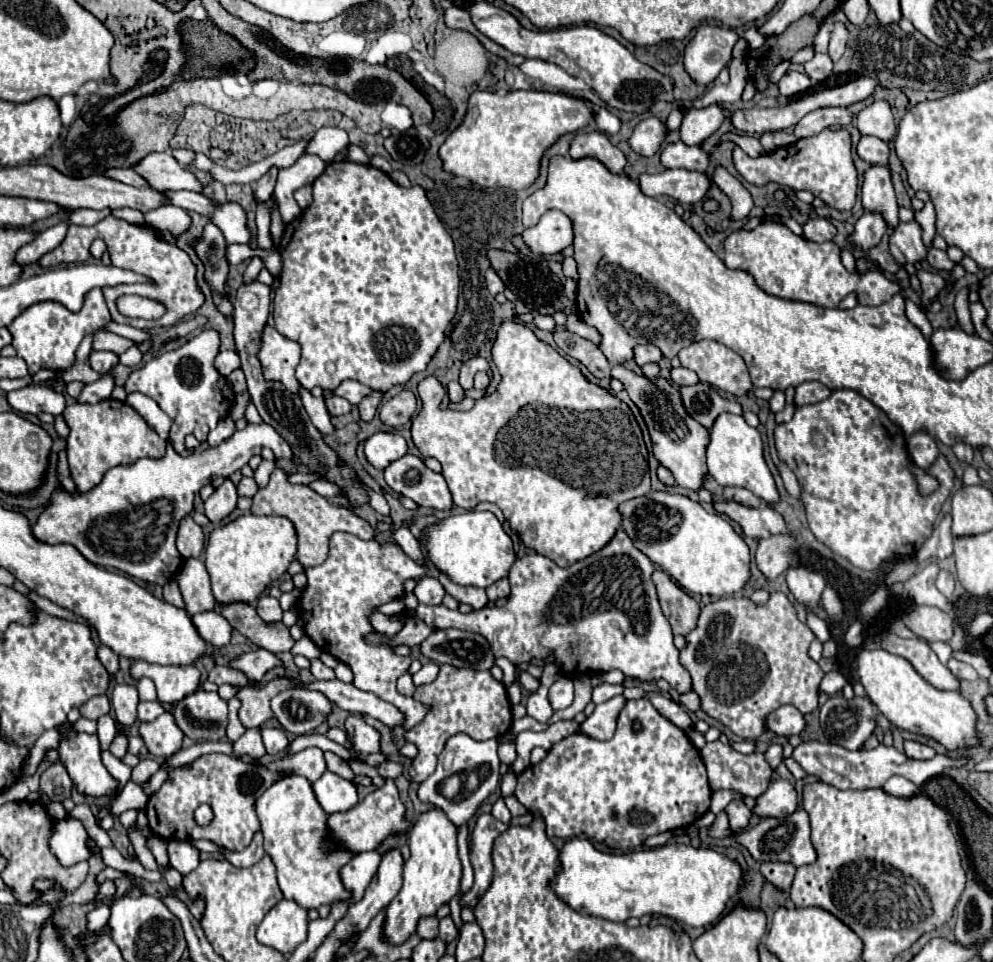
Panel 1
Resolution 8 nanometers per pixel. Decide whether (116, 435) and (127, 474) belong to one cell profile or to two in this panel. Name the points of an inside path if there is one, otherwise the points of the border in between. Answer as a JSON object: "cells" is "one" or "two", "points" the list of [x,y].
{"cells":"two","points":[[91,490],[102,481],[105,473],[113,467],[131,464],[140,458],[162,459],[164,457]]}

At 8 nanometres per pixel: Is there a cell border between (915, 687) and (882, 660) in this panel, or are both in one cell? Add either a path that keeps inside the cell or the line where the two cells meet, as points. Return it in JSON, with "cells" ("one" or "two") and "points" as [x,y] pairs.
{"cells":"one","points":[[900,674]]}

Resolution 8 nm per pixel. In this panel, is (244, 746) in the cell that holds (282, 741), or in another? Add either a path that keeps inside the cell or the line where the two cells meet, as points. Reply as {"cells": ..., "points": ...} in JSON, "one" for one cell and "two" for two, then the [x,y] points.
{"cells":"two","points":[[261,729],[262,740],[266,749],[267,757]]}

